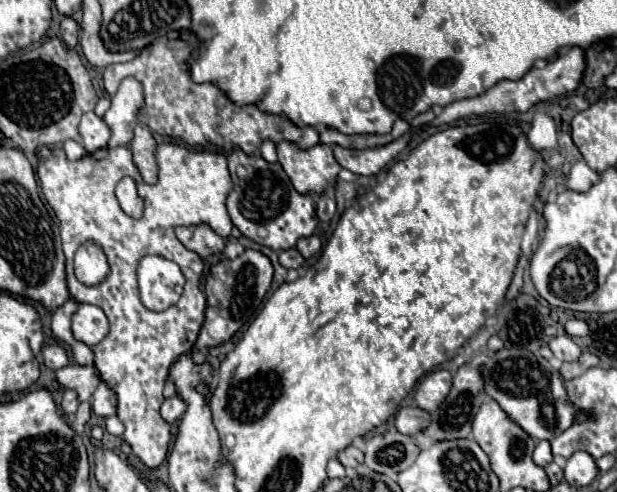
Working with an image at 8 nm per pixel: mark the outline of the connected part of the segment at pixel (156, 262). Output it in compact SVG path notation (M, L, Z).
M158 255L138 261L138 293L146 309L159 312L176 304L184 285L185 277L176 263Z

